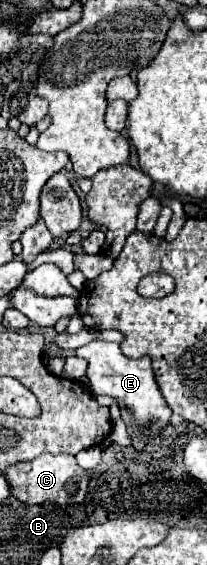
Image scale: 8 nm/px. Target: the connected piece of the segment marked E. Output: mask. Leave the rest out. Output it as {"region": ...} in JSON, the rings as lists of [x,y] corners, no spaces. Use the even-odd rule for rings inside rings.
{"region":[[[91,342],[89,346],[78,348],[76,356],[85,358],[89,362],[87,378],[91,382],[91,386],[97,386],[97,388],[91,388],[91,392],[93,394],[107,394],[107,396],[115,398],[121,406],[125,406],[131,412],[133,422],[139,426],[139,430],[147,432],[147,442],[157,438],[163,432],[163,428],[171,422],[171,408],[167,406],[167,402],[165,402],[165,398],[155,382],[151,358],[143,356],[143,358],[131,360],[131,358],[121,354],[119,344],[115,344],[115,342],[97,342],[97,344]],[[155,424],[159,424],[159,430],[145,428],[145,426],[155,426]]]}

